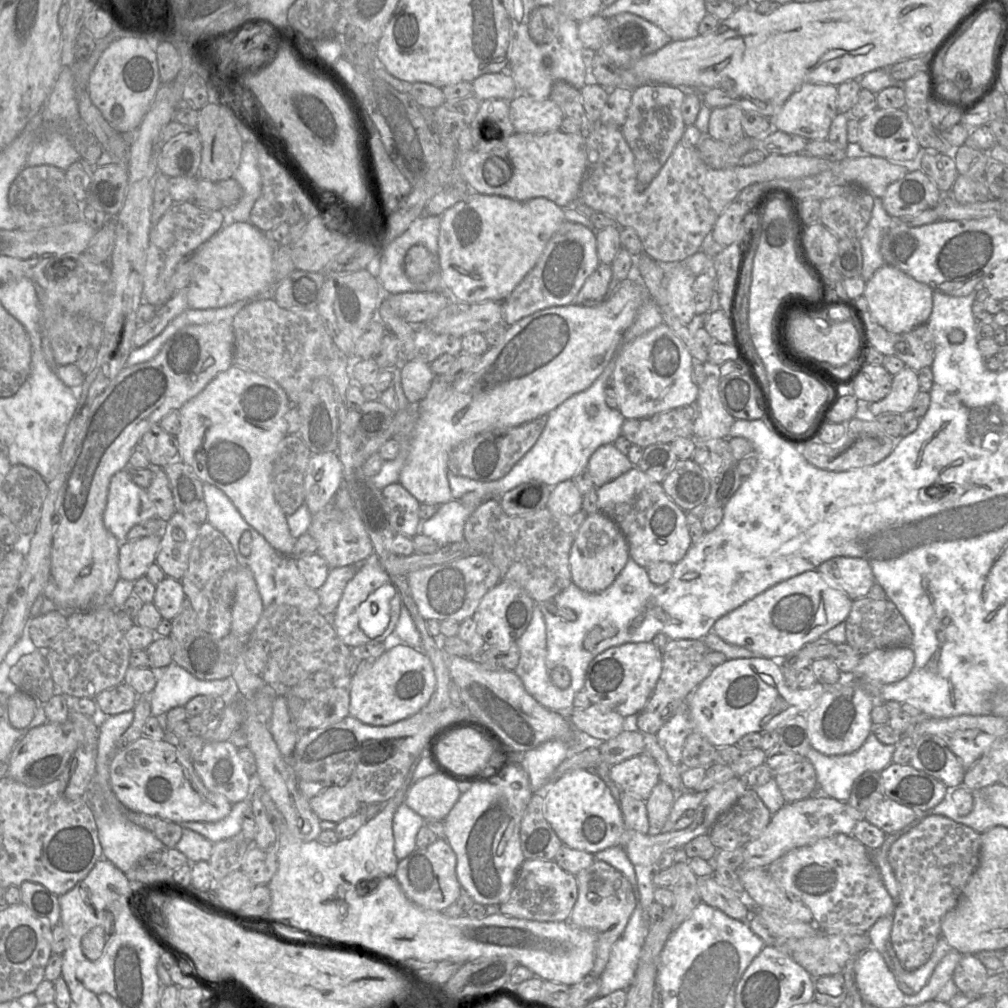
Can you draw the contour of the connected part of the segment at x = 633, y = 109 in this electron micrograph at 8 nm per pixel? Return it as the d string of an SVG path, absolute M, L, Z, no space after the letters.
M645 84L632 91L631 105L621 131L635 157L638 191L643 191L654 179L681 140L686 128L681 113L685 94L683 88L661 84Z

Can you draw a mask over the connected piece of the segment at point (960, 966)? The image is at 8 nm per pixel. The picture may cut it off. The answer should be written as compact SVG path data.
M963 954L955 967L952 979L961 994L978 993L989 974L977 955Z

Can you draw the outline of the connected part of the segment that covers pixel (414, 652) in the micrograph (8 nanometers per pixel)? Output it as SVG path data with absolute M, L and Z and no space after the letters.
M399 642L382 655L358 661L351 674L349 715L373 726L387 726L420 711L436 687L428 656L420 649Z

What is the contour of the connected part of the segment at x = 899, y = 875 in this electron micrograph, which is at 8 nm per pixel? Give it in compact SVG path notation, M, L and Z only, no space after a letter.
M942 815L927 816L892 844L888 859L899 884L899 896L895 900L891 942L896 957L905 970L913 971L931 957L942 936L942 920L957 905L966 884L979 865L980 852L981 833Z

